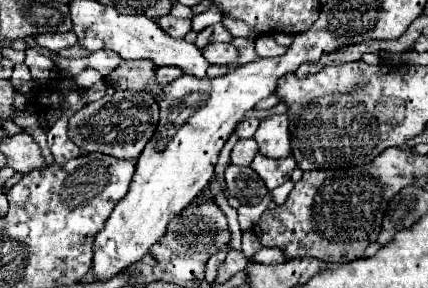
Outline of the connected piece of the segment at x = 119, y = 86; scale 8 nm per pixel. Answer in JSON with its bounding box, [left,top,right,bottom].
[105,60,161,94]

